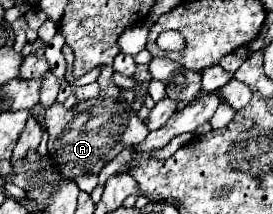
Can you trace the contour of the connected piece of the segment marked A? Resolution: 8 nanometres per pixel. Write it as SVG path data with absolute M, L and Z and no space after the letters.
M111 65L103 67L103 71L97 79L97 83L101 87L99 97L79 101L79 105L75 109L65 109L63 105L55 105L55 103L45 109L45 127L49 133L49 159L51 159L51 163L55 163L55 169L59 171L59 175L63 175L63 179L75 179L79 175L99 175L99 171L105 167L105 163L109 163L125 147L133 147L133 143L143 141L149 133L149 129L141 123L141 119L131 109L131 105L119 95L119 87L111 81L111 73L113 73Z

